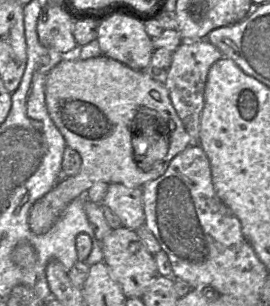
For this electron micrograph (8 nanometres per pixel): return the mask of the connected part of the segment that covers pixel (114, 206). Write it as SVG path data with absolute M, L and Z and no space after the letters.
M110 183L102 203L119 217L126 228L135 231L145 223L142 188Z

